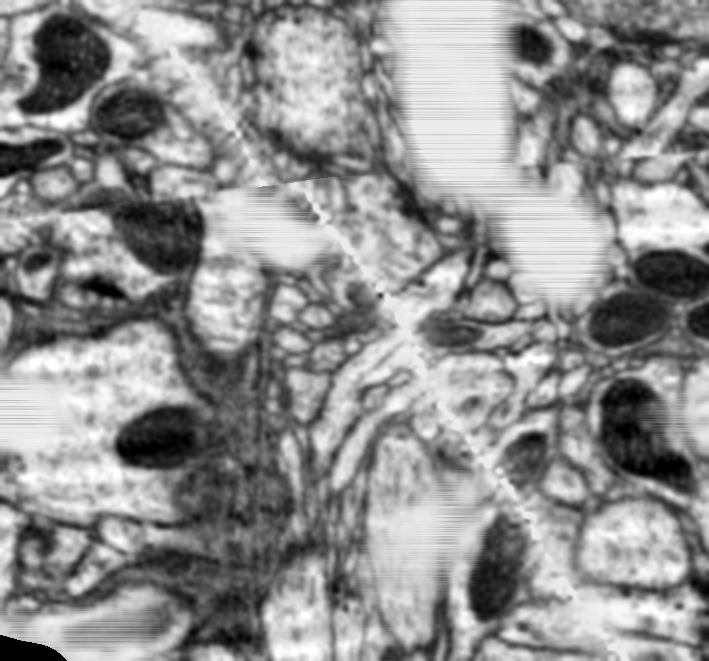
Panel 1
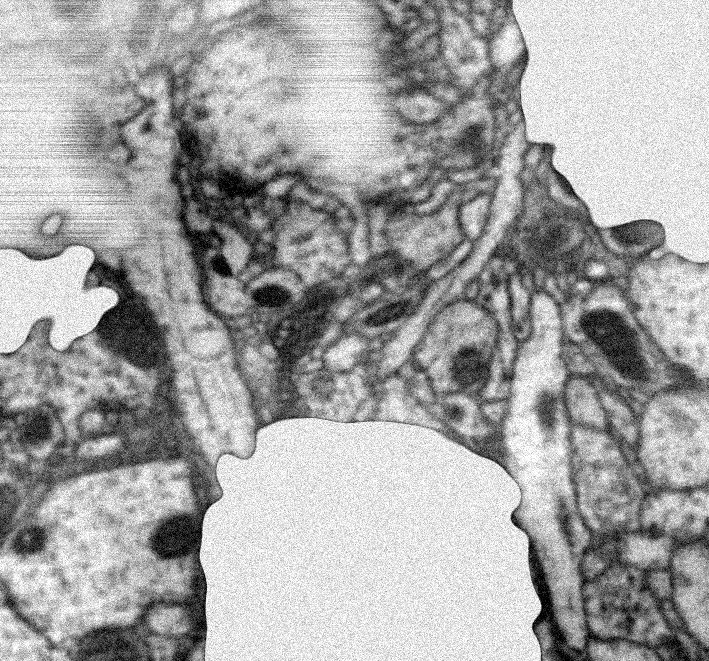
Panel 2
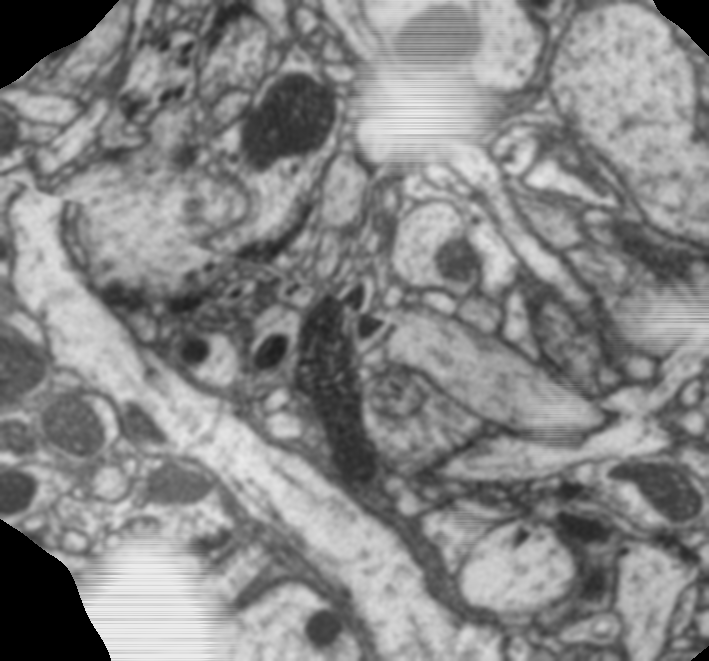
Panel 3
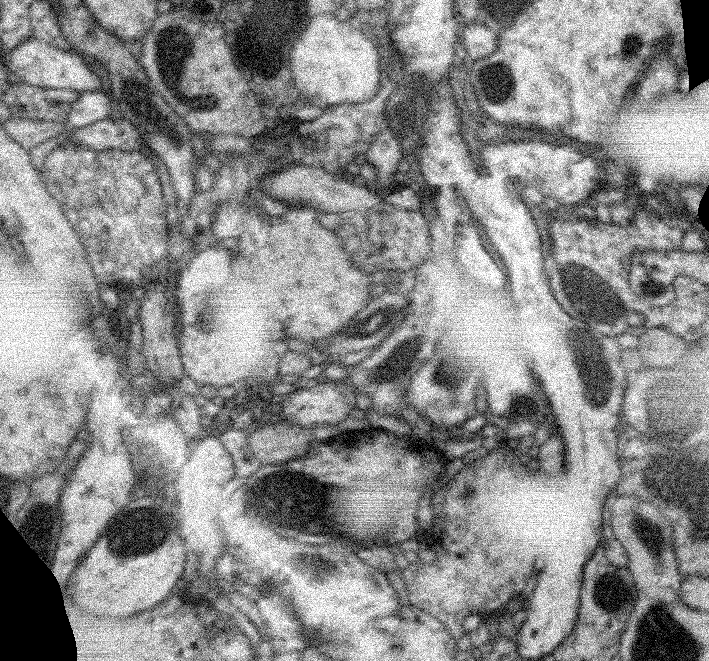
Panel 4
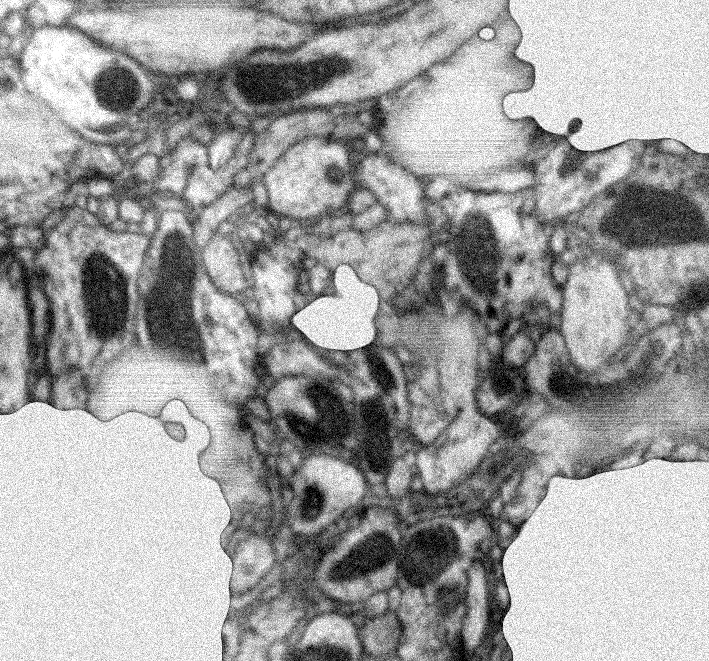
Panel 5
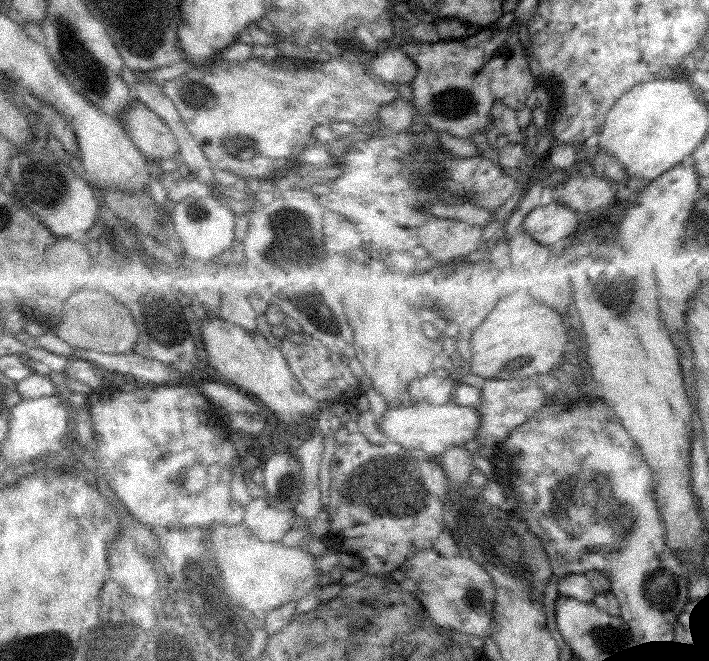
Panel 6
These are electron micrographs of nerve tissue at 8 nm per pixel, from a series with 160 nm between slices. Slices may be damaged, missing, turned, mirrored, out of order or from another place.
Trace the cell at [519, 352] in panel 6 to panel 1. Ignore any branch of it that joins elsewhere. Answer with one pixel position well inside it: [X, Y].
[463, 387]

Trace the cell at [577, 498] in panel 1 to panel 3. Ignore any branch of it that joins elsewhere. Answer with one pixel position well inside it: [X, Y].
[557, 224]

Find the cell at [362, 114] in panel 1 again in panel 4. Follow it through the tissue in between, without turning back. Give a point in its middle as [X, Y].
[493, 525]

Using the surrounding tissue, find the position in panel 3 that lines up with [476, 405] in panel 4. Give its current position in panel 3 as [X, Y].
[236, 328]

